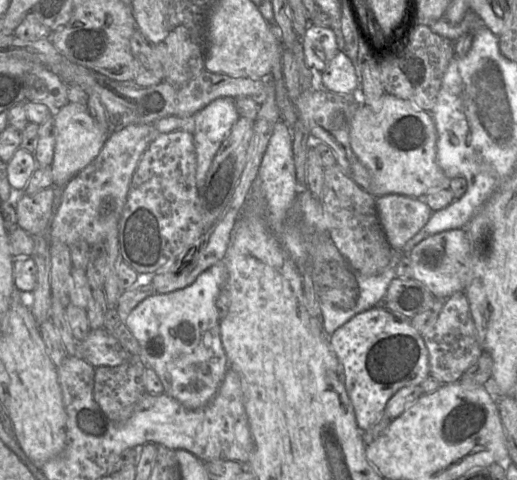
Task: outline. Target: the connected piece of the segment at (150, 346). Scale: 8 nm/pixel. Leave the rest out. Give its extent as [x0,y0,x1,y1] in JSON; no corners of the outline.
[124,261,229,409]

